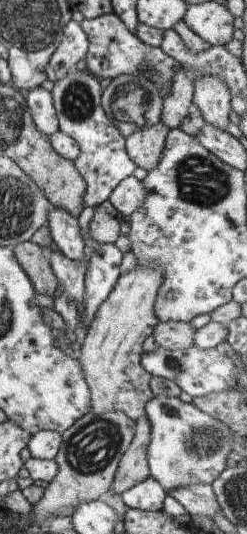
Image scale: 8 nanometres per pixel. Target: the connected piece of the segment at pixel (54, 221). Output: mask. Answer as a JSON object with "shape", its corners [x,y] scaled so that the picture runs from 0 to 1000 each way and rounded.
{"shape":[[[211,388],[190,421],[206,448],[267,483],[300,491],[340,485],[340,442],[312,406],[267,399],[259,391]]]}

